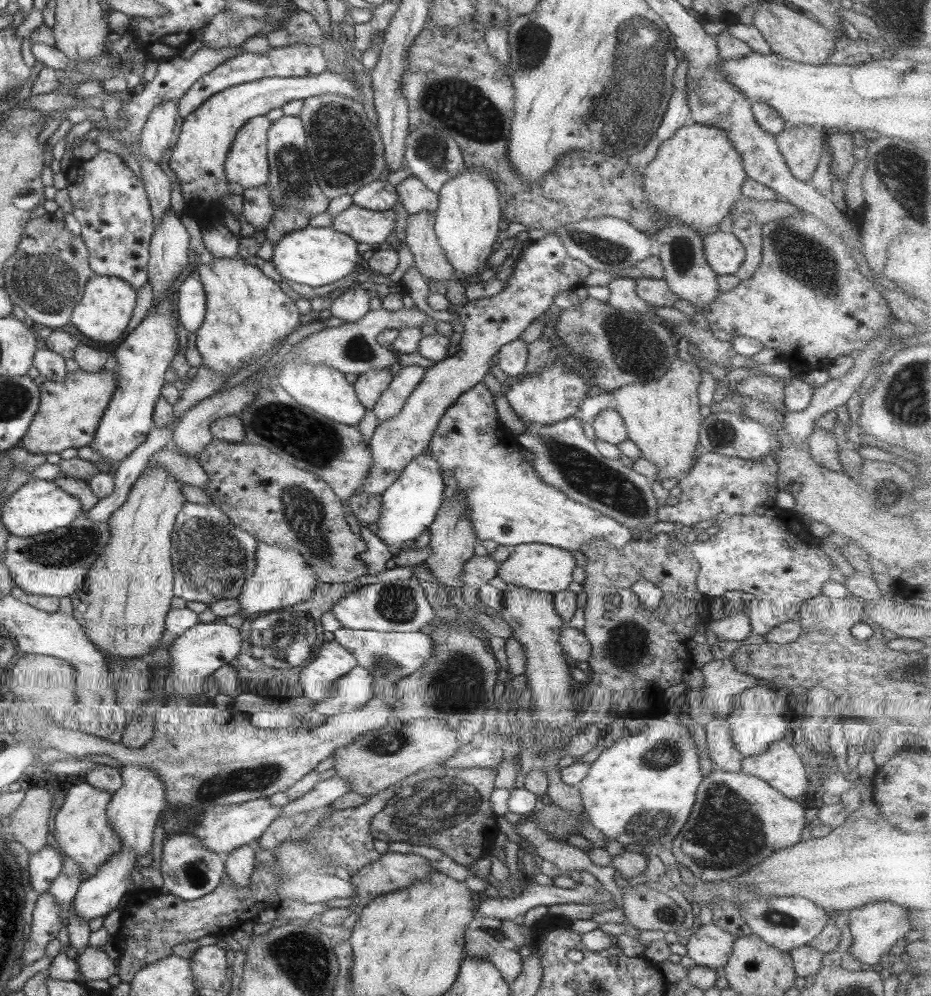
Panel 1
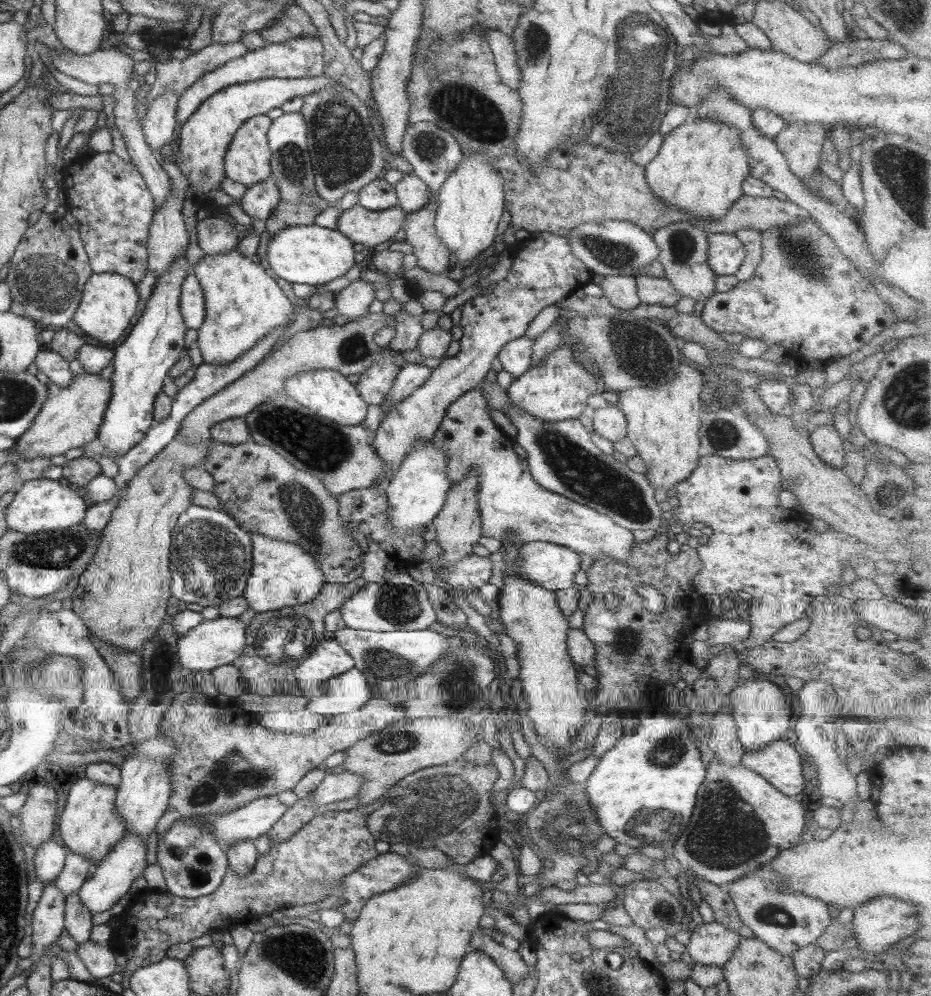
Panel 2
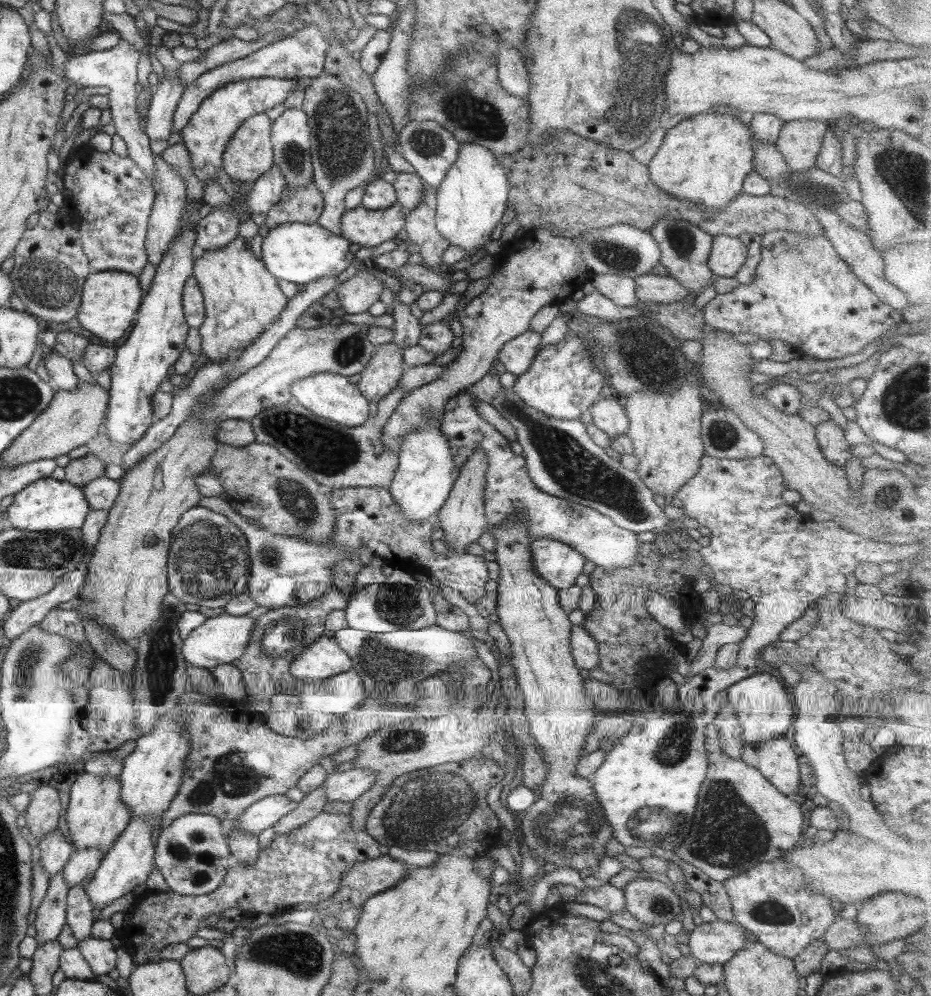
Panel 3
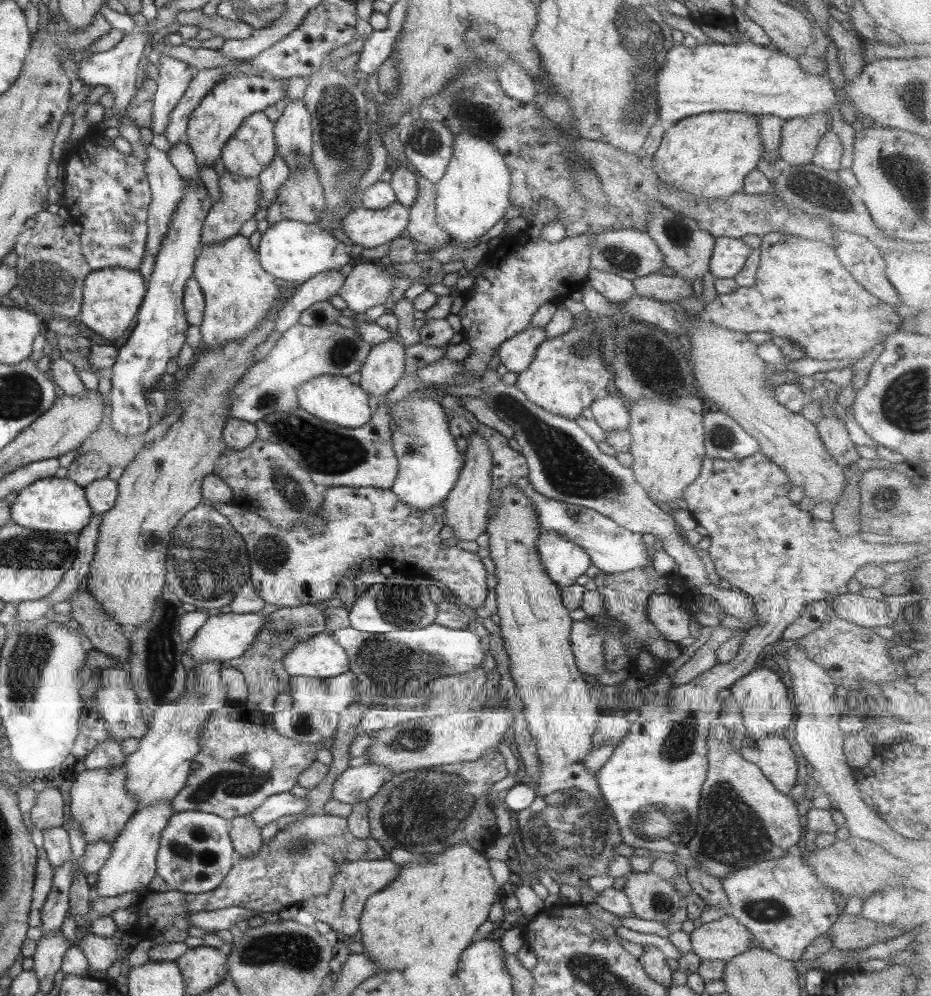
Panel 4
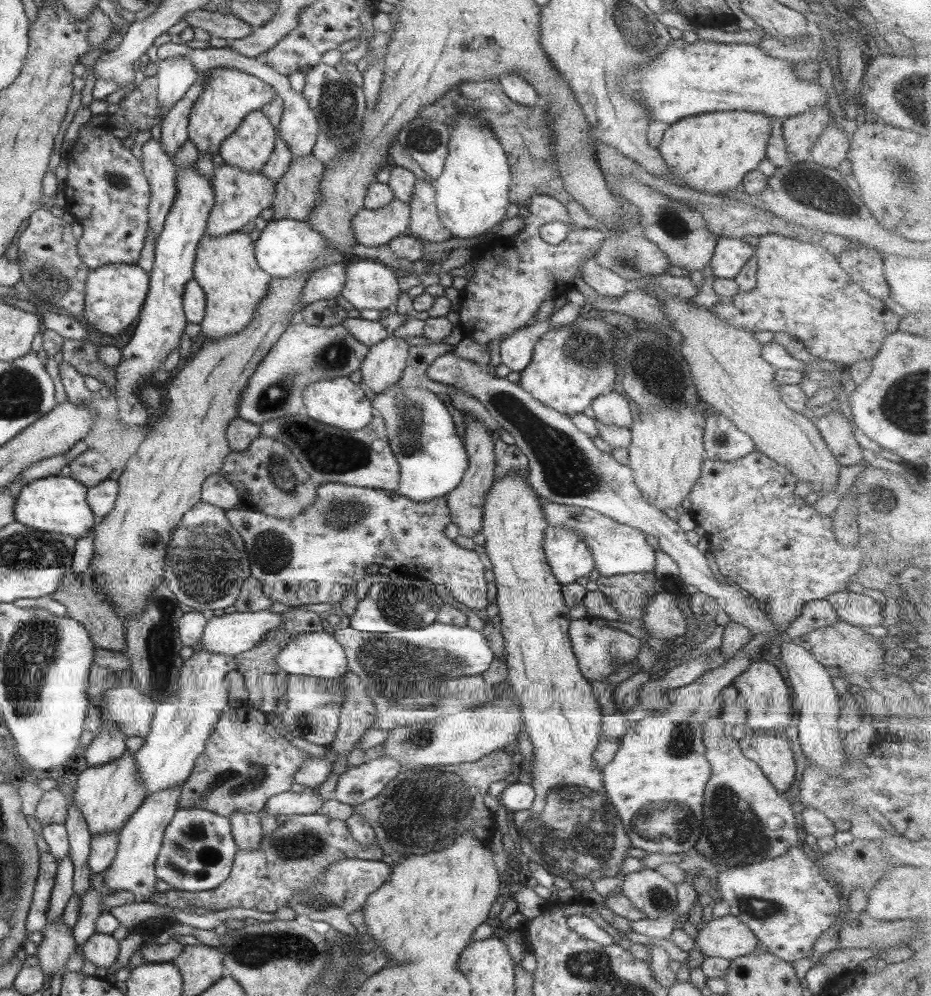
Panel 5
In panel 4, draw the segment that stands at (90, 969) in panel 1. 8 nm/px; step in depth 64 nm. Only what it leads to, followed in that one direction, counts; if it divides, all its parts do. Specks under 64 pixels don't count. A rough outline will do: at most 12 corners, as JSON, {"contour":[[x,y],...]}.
{"contour":[[87,932],[76,941],[88,966],[107,970],[118,958],[117,944]]}

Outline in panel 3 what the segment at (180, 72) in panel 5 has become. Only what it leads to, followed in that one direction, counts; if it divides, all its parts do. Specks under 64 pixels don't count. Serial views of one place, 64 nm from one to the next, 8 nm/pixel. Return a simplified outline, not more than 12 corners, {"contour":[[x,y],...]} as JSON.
{"contour":[[162,45],[154,55],[163,78],[144,116],[149,140],[166,140],[184,89],[181,63]]}

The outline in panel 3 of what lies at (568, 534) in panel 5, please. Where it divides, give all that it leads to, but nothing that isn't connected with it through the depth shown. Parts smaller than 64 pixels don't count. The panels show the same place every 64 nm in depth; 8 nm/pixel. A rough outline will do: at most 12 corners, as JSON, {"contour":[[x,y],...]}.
{"contour":[[539,538],[533,572],[556,590],[573,586],[584,556],[565,542]]}

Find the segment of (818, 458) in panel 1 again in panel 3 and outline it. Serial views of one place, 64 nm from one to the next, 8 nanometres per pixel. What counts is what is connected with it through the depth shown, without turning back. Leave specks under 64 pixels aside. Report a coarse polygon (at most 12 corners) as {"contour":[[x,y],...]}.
{"contour":[[830,418],[814,428],[825,460],[842,468],[855,455]]}

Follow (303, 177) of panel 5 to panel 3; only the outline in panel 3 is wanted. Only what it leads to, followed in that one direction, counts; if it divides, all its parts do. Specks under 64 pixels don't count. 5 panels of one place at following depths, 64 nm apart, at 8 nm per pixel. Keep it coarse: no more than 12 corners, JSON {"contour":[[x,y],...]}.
{"contour":[[313,182],[282,198],[264,216],[268,230],[316,223],[324,203]]}

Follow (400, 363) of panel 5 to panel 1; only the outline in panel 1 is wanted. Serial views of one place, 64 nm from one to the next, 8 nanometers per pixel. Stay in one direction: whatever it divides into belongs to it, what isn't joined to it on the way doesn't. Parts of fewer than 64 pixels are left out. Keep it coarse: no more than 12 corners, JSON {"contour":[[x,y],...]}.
{"contour":[[389,366],[367,370],[352,385],[365,410],[387,389]]}

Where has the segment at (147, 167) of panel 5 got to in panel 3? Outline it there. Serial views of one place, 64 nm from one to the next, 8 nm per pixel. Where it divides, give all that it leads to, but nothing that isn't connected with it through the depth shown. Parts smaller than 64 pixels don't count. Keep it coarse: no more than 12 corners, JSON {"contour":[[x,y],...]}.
{"contour":[[154,155],[144,249],[154,267],[177,236],[186,186]]}

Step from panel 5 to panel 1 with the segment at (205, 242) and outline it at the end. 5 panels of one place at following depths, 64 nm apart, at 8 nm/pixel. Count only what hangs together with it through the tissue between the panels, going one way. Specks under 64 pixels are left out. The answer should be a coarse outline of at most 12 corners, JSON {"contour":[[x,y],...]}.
{"contour":[[238,255],[199,264],[202,365],[233,376],[291,333],[294,301]]}

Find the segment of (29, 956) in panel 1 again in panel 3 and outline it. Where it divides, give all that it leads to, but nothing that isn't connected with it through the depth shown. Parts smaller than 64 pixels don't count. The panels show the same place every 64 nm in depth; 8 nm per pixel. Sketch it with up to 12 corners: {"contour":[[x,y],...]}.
{"contour":[[63,872],[49,886],[33,926],[37,945],[65,926],[68,888]]}

